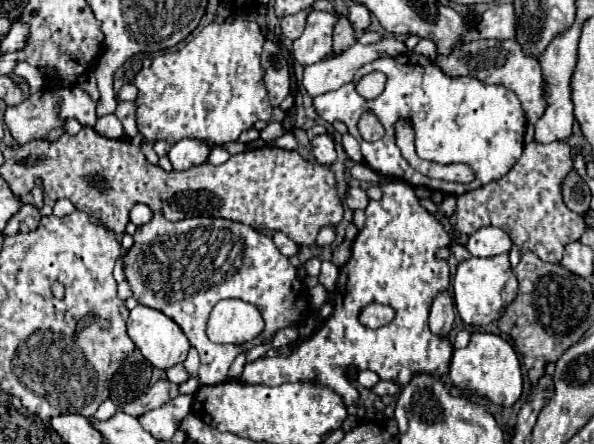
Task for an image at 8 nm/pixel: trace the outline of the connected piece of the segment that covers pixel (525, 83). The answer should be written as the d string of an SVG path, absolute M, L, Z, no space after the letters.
M474 40L466 42L460 48L456 48L450 56L438 56L436 66L440 66L448 76L474 76L482 80L484 84L502 84L504 88L516 92L516 96L522 102L522 108L526 112L526 120L530 124L536 124L544 110L546 110L546 82L540 70L538 58L532 58L530 54L524 54L520 50L520 44L516 40Z

